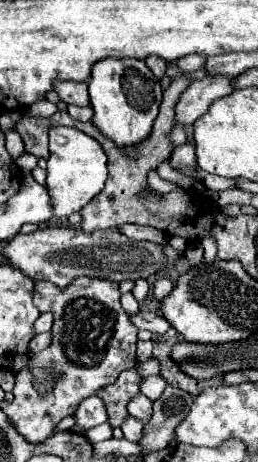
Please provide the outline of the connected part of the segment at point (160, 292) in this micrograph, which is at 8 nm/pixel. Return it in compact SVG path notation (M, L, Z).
M157 280L157 282L153 284L153 296L155 296L155 300L167 298L171 290L173 290L173 282L171 282L171 280Z

